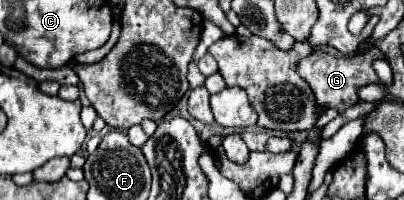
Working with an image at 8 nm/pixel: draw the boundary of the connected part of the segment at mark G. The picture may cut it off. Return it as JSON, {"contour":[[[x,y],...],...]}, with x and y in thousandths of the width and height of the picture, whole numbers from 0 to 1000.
{"contour":[[[926,230],[916,250],[906,250],[901,270],[871,270],[871,280],[827,280],[802,250],[772,250],[757,290],[748,290],[733,320],[733,360],[748,400],[762,410],[767,450],[777,460],[787,540],[832,540],[847,570],[861,530],[871,530],[891,500],[886,440],[941,410],[921,340],[926,300],[936,300],[936,290],[950,290],[950,270]]]}

